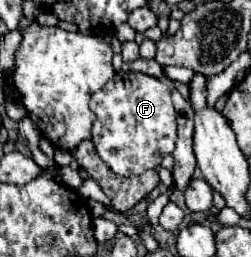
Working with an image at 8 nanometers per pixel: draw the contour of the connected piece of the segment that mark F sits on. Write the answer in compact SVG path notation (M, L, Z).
M117 72L91 98L91 110L97 120L93 124L93 144L99 158L119 176L141 174L157 168L163 156L175 150L177 122L171 102L171 90L163 80L141 72Z

